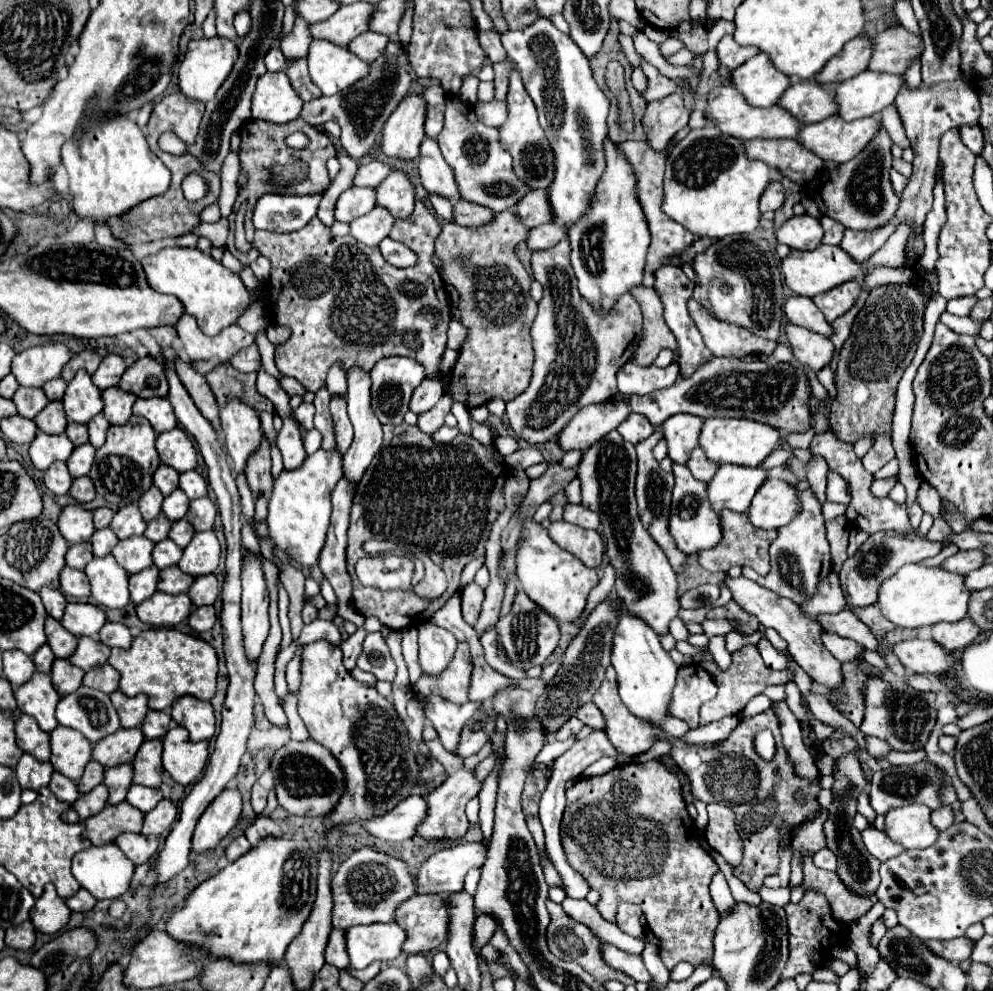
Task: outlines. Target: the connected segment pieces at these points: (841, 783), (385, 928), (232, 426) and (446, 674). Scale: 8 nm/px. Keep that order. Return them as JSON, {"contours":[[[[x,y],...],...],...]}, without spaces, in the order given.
{"contours":[[[[847,752],[839,758],[835,758],[835,766],[833,766],[833,804],[827,808],[829,810],[829,818],[823,824],[823,832],[825,832],[825,842],[827,848],[837,856],[839,868],[837,868],[837,876],[841,878],[841,882],[859,896],[873,896],[877,886],[879,886],[879,860],[875,856],[871,856],[861,840],[861,832],[853,826],[853,816],[857,814],[857,796],[865,790],[867,786],[867,778],[861,770],[859,758],[855,752]]],[[[395,922],[353,926],[345,930],[347,954],[353,968],[365,968],[375,960],[395,960],[401,954],[405,930]]],[[[229,398],[219,408],[225,448],[233,460],[233,470],[243,472],[249,452],[261,442],[261,424],[257,412],[241,398]]],[[[459,642],[457,650],[453,654],[453,660],[441,674],[437,674],[437,676],[421,674],[421,678],[415,684],[411,684],[411,688],[413,688],[413,692],[417,692],[421,696],[437,694],[455,704],[465,704],[469,700],[467,698],[469,680],[471,680],[469,646],[467,646],[467,642]]]]}

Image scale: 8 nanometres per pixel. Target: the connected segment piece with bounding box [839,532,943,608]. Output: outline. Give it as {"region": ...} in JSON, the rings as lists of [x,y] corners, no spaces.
{"region":[[[885,532],[875,534],[873,538],[869,538],[855,552],[855,556],[847,558],[845,564],[843,564],[843,568],[839,570],[839,580],[841,580],[841,588],[845,592],[845,598],[847,598],[847,606],[855,608],[855,606],[875,604],[875,600],[877,600],[877,588],[881,586],[881,580],[893,576],[893,572],[897,572],[897,568],[901,568],[903,564],[921,562],[923,558],[935,556],[941,548],[943,548],[943,544],[933,544],[931,540],[921,538],[917,534],[909,534],[909,536],[885,534]]]}

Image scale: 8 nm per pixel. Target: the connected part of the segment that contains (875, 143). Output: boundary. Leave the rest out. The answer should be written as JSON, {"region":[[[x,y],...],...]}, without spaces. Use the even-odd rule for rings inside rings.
{"region":[[[879,126],[875,138],[853,160],[839,164],[839,170],[820,171],[820,178],[827,177],[821,184],[821,192],[817,192],[820,198],[815,201],[821,214],[841,222],[845,228],[857,228],[857,230],[877,228],[893,220],[893,212],[897,210],[899,196],[893,192],[891,180],[889,180],[889,170],[891,170],[891,160],[893,160],[891,144],[893,142],[887,130]]]}

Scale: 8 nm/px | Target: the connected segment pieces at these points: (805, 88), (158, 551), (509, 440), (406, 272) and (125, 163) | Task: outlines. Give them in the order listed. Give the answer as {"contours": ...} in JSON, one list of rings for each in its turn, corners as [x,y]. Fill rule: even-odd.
{"contours":[[[[801,80],[789,86],[777,100],[777,106],[795,116],[801,124],[821,122],[837,112],[833,104],[833,92],[825,90],[815,80]]],[[[161,540],[161,544],[155,544],[153,548],[153,562],[157,568],[169,568],[175,566],[181,560],[183,550],[173,540]]],[[[499,435],[494,441],[497,451],[503,456],[508,456],[520,449],[517,440],[511,436]]],[[[417,200],[415,210],[405,220],[397,220],[391,238],[409,246],[417,256],[417,264],[411,268],[395,268],[387,264],[379,252],[379,248],[365,248],[365,244],[357,244],[353,236],[331,238],[329,228],[321,224],[319,218],[313,218],[305,228],[289,234],[275,232],[255,232],[253,246],[271,262],[271,276],[265,282],[269,298],[273,300],[275,324],[291,328],[291,336],[287,342],[279,344],[275,350],[277,368],[285,376],[297,378],[305,388],[317,392],[323,388],[327,370],[333,364],[341,364],[345,372],[351,368],[371,370],[373,364],[385,356],[409,356],[421,364],[425,364],[427,376],[439,374],[439,358],[447,344],[447,326],[451,320],[449,304],[447,304],[447,288],[431,262],[433,250],[431,244],[441,232],[439,220],[427,210],[427,206]]],[[[97,116],[95,122],[85,132],[81,132],[81,136],[77,136],[77,140],[63,146],[61,156],[63,156],[63,166],[67,168],[67,174],[69,174],[69,192],[71,192],[73,212],[77,214],[77,218],[81,220],[89,218],[95,224],[107,224],[109,218],[123,216],[137,204],[167,192],[171,182],[171,172],[149,150],[141,128],[127,116],[113,116],[109,120],[101,120],[101,116]]]]}

